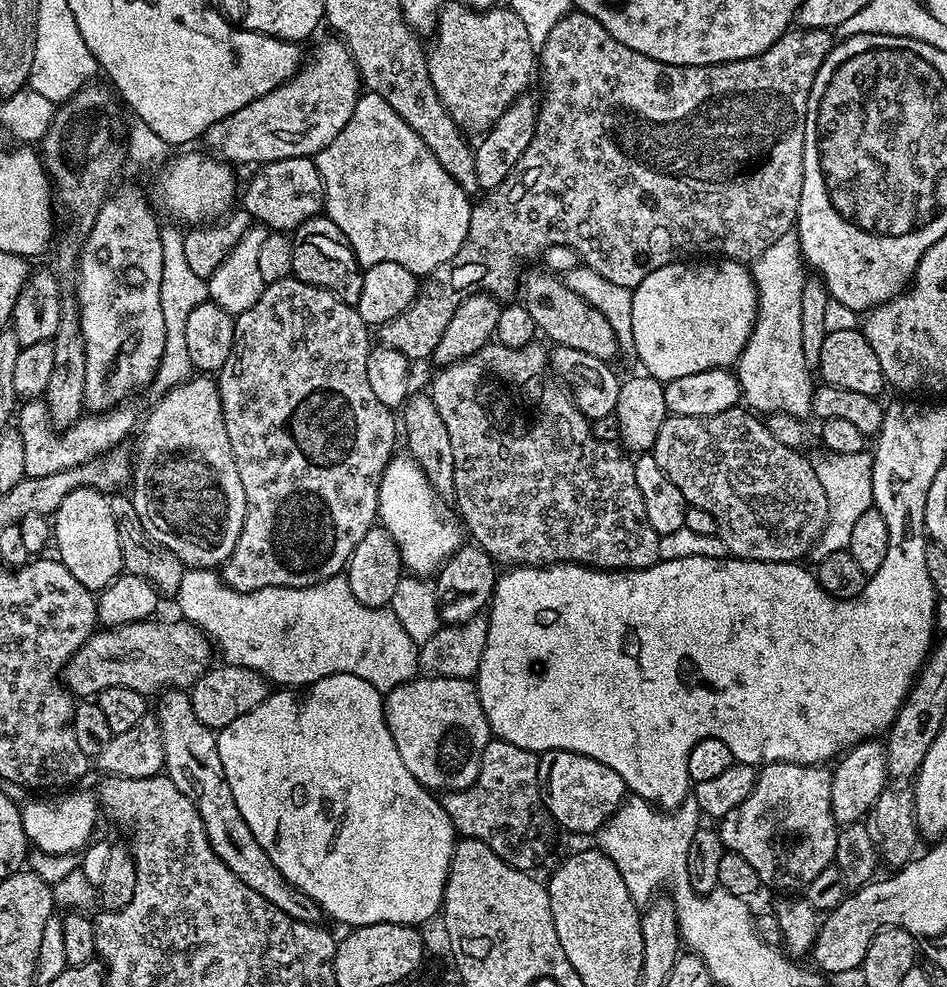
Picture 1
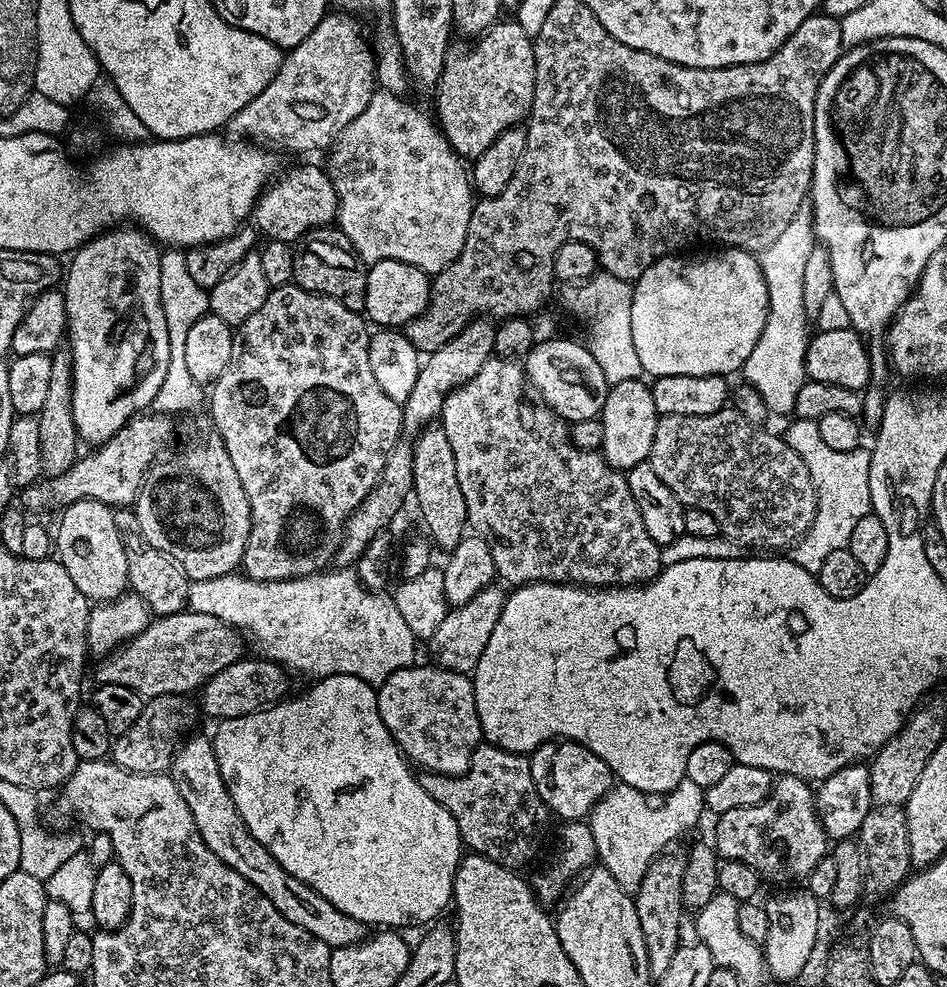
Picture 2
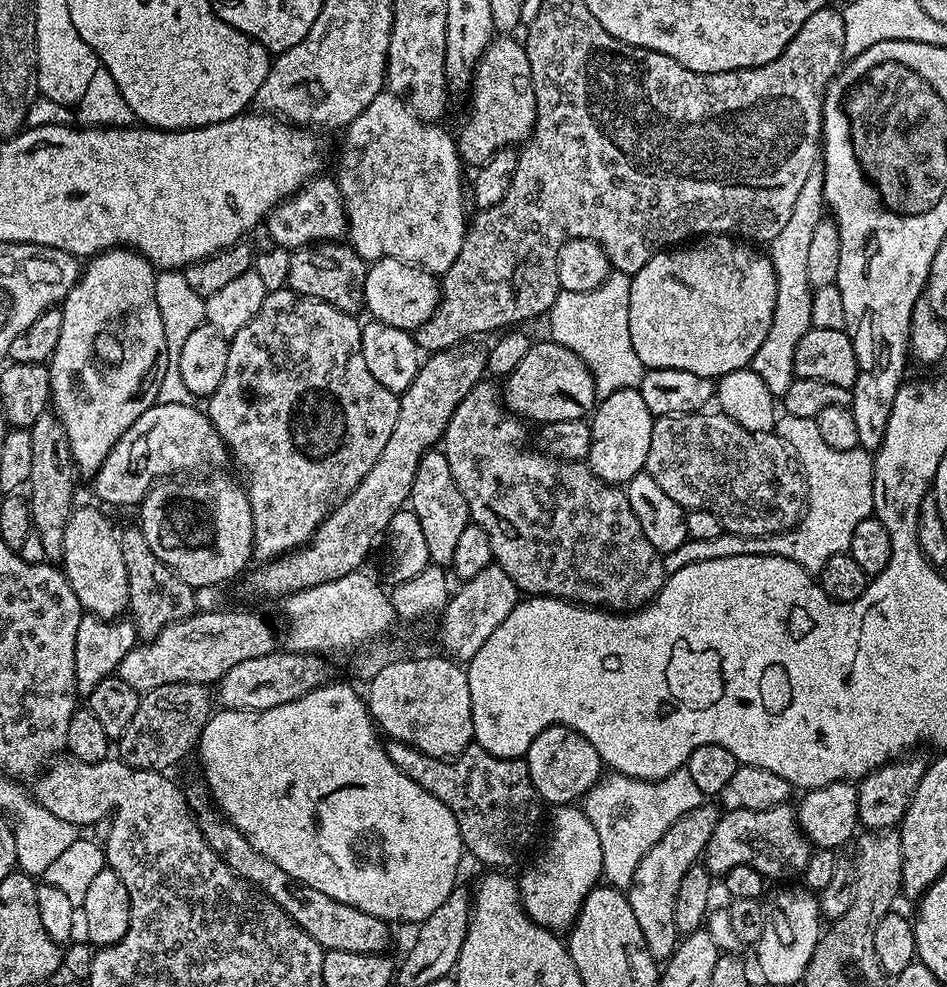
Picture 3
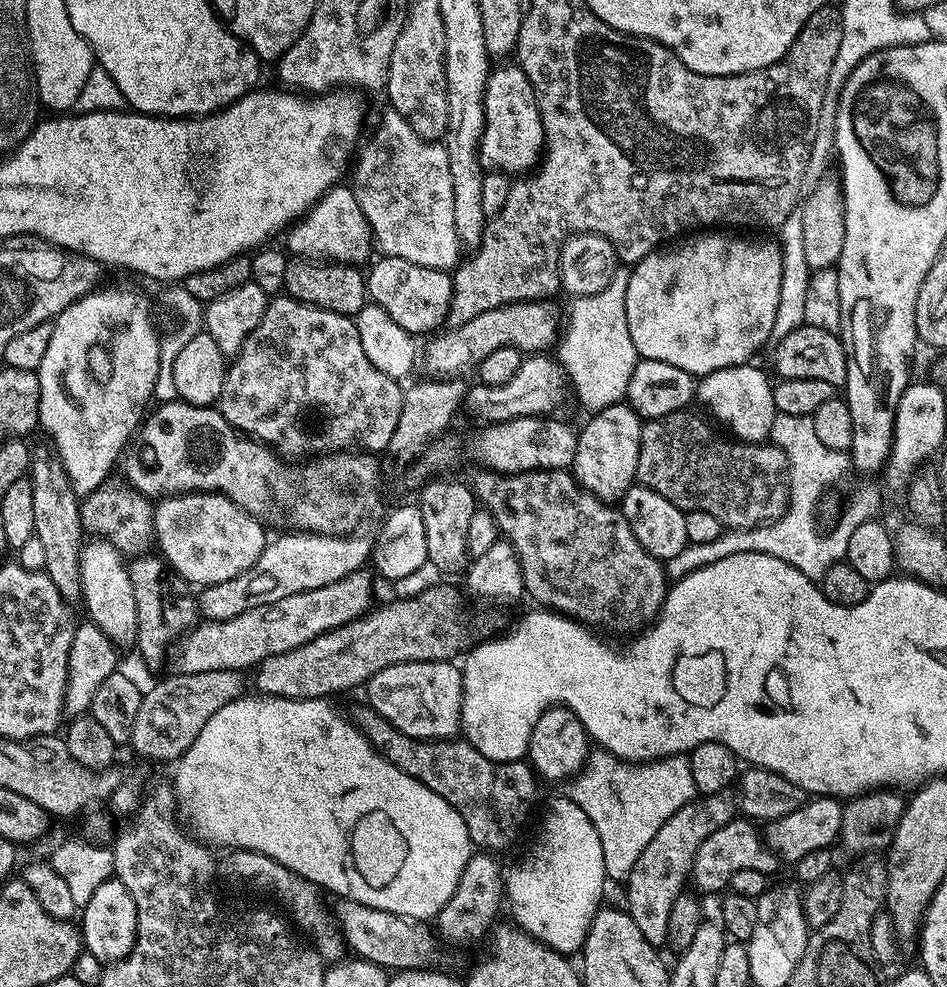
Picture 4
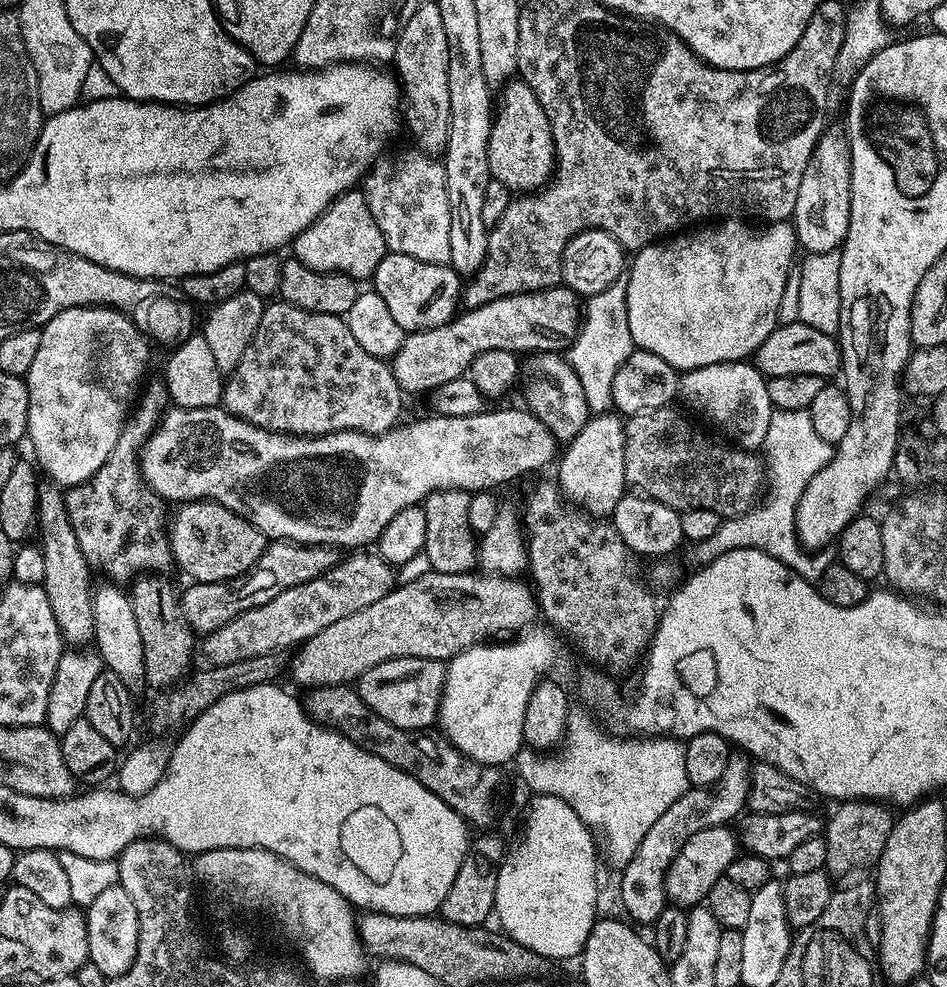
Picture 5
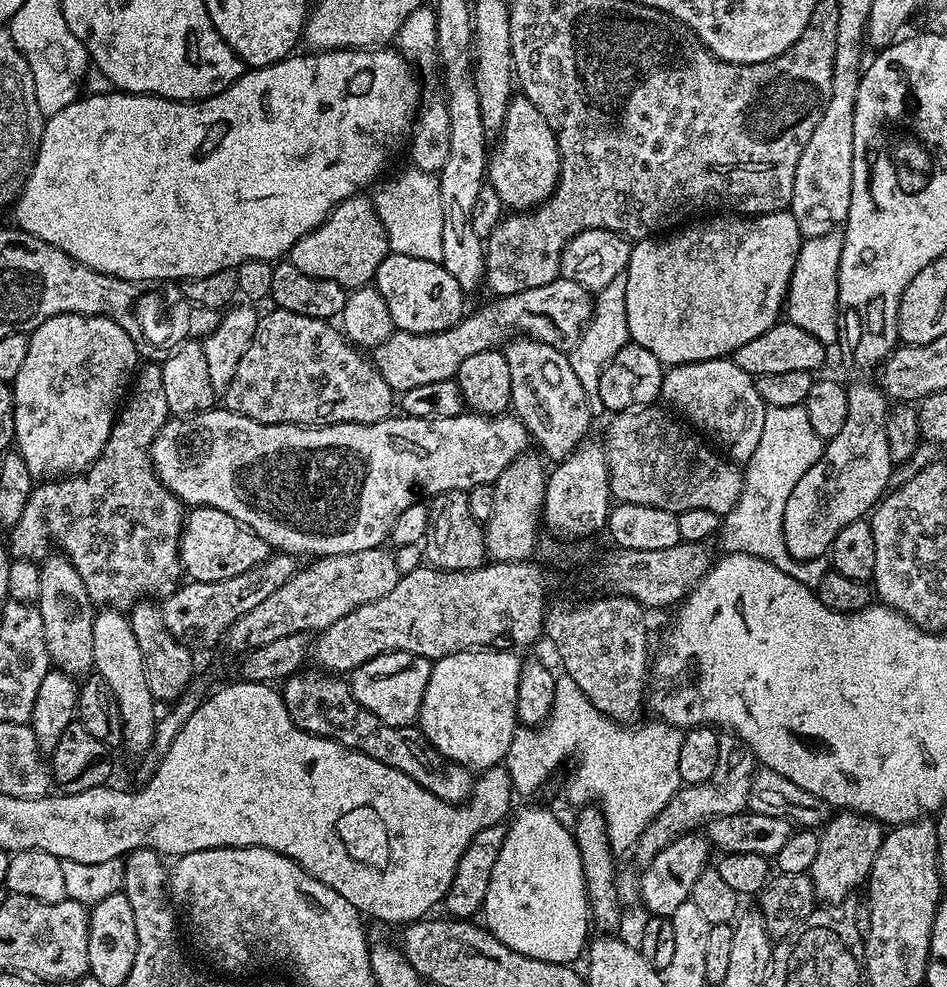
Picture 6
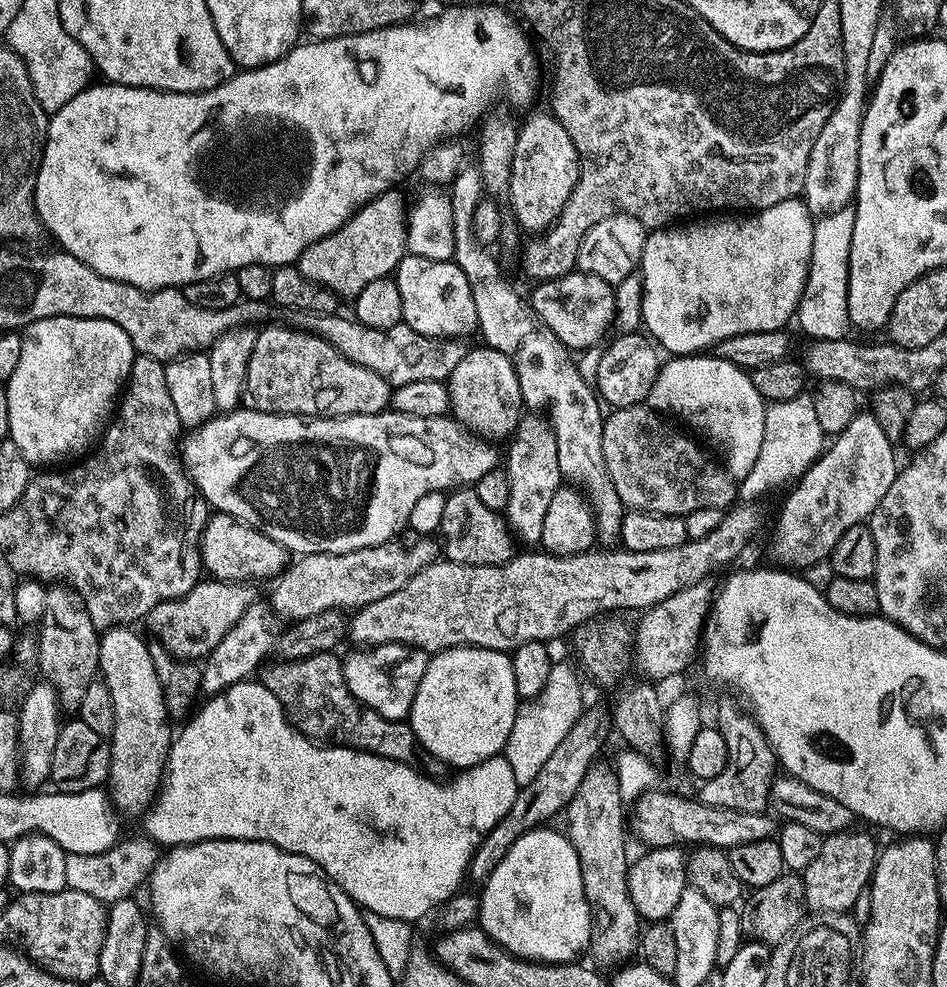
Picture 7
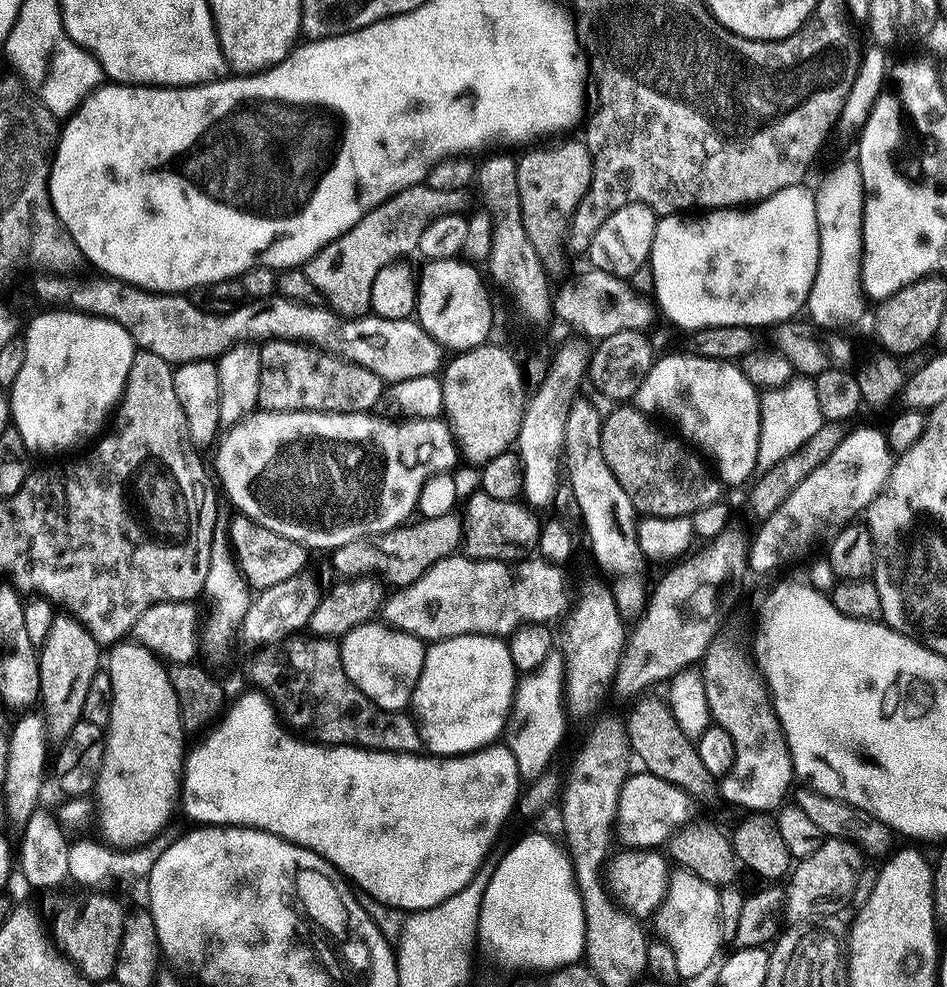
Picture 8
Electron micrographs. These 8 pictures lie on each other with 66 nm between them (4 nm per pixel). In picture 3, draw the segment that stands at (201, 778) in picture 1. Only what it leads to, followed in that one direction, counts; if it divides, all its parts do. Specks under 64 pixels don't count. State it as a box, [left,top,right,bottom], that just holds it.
[183,778,392,956]

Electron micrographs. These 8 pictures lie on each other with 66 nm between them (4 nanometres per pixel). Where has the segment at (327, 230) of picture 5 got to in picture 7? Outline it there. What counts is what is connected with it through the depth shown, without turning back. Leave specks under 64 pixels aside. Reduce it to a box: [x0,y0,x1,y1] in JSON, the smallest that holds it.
[298,190,406,298]

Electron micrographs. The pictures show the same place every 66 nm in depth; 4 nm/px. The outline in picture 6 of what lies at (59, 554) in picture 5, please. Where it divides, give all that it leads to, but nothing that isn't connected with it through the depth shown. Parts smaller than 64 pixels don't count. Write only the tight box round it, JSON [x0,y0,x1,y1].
[38,555,94,673]

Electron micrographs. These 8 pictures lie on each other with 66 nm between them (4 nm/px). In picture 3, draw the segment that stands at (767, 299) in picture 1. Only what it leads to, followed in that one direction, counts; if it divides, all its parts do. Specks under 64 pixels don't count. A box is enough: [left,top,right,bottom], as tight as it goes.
[750,158,827,396]

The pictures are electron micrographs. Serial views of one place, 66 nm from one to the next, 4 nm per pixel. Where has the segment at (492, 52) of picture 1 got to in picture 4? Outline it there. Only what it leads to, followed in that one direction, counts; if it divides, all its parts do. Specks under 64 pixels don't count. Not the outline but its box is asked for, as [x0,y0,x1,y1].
[480,63,545,174]

